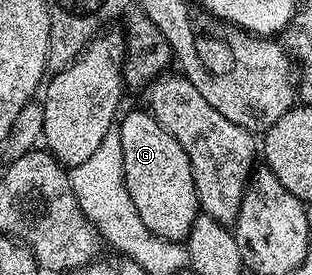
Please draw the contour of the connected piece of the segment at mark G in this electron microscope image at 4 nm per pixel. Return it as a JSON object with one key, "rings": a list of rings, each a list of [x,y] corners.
{"rings":[[[142,110],[131,111],[119,122],[127,192],[131,196],[131,204],[135,204],[135,212],[139,212],[143,224],[147,224],[151,232],[179,242],[189,237],[191,224],[199,213],[191,160],[187,160],[183,144],[179,144],[171,132],[164,130],[152,113]]]}

